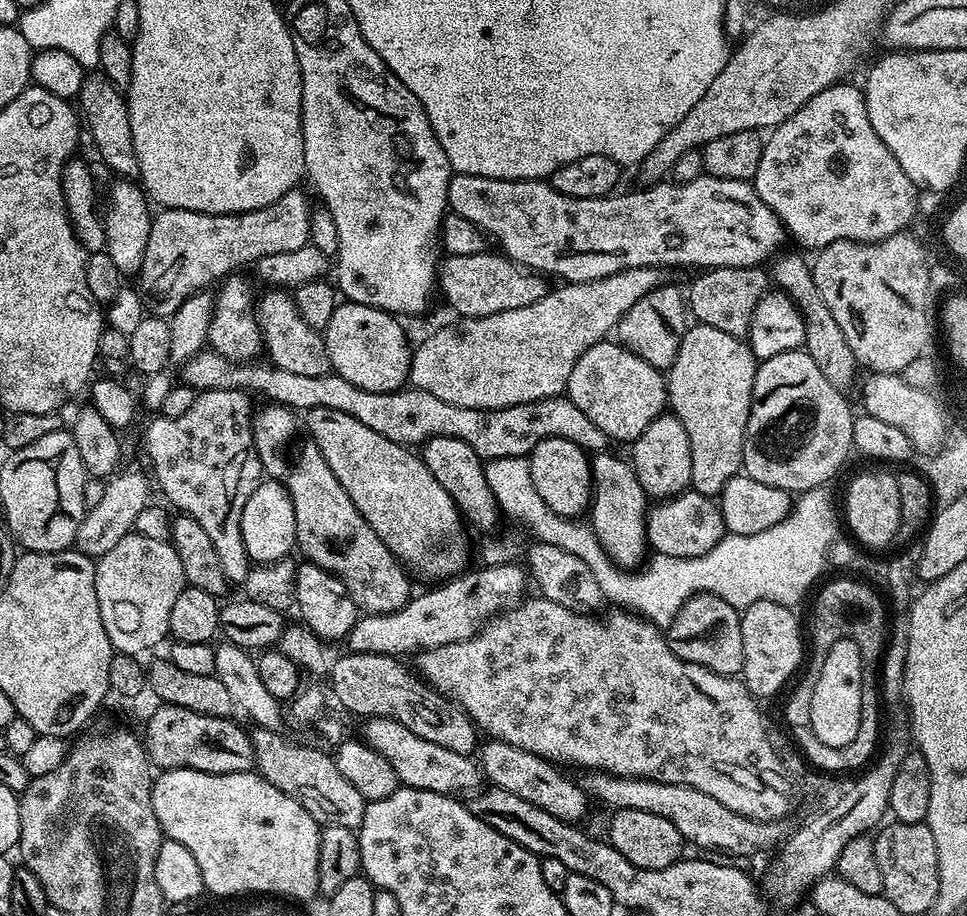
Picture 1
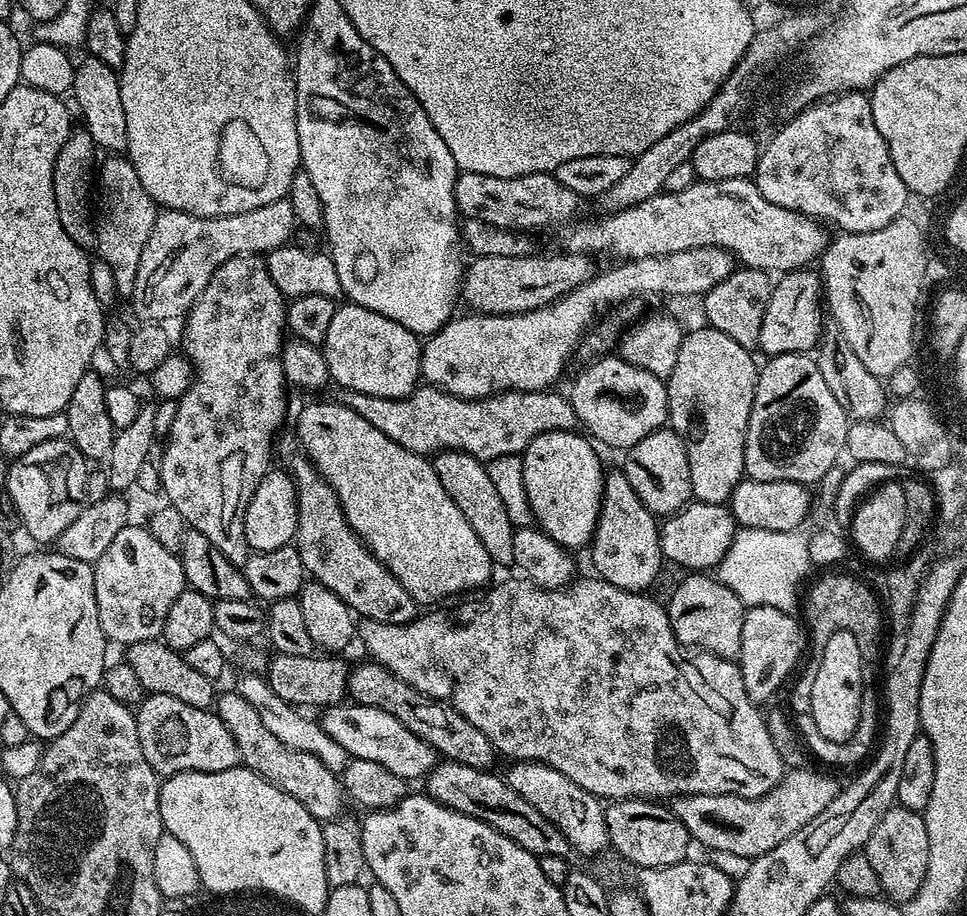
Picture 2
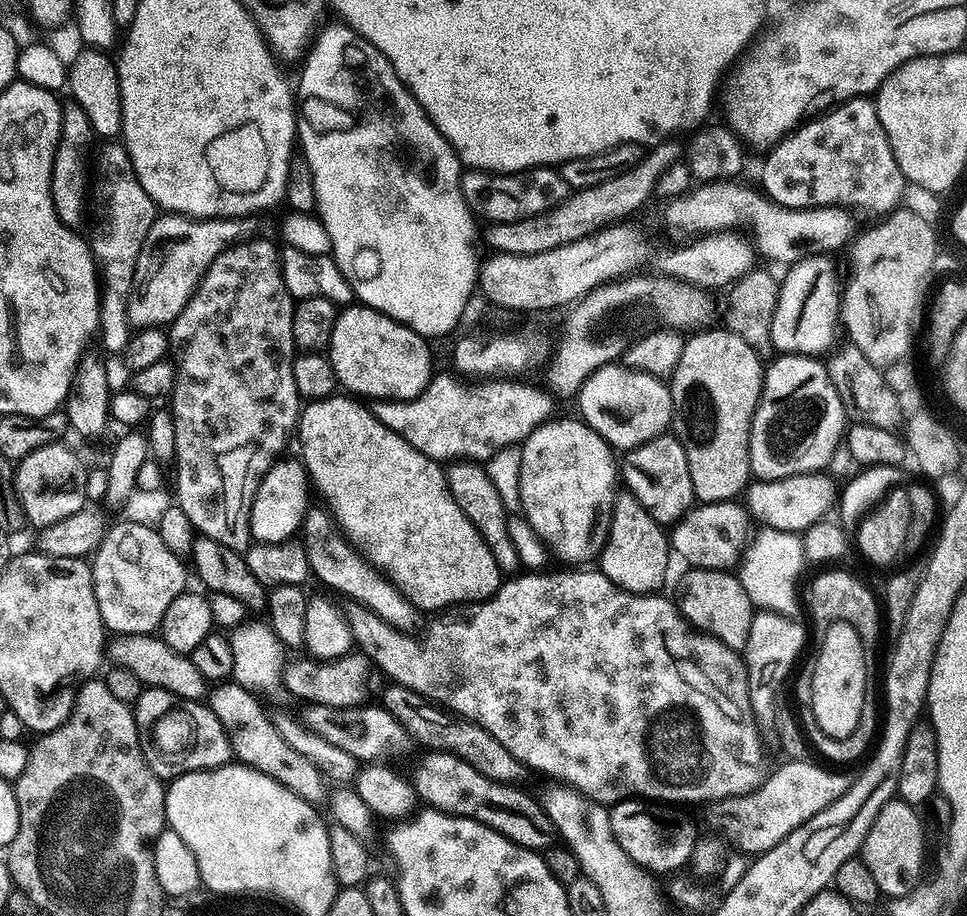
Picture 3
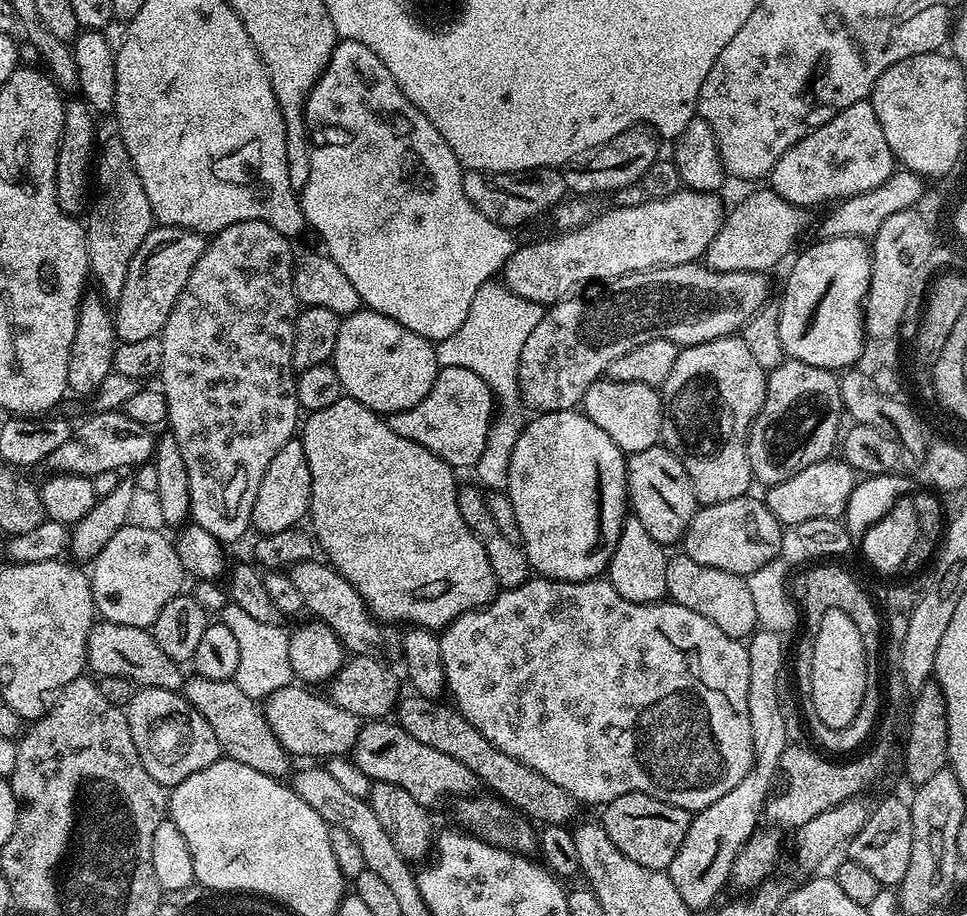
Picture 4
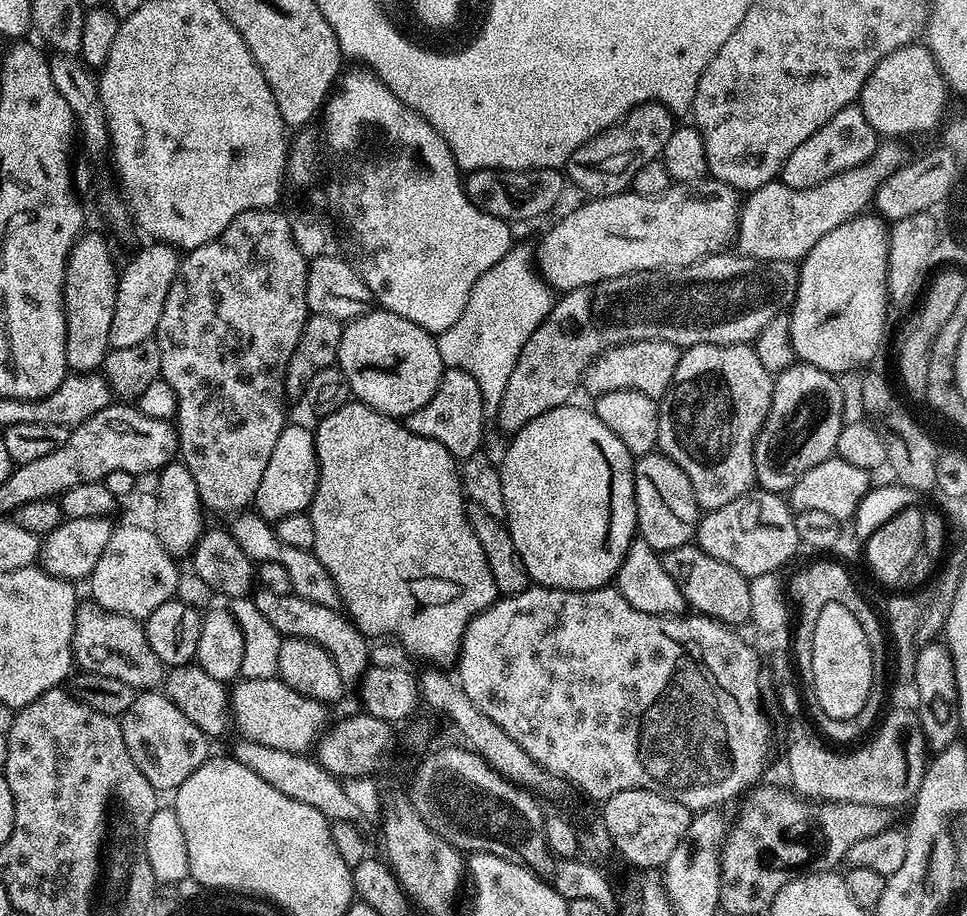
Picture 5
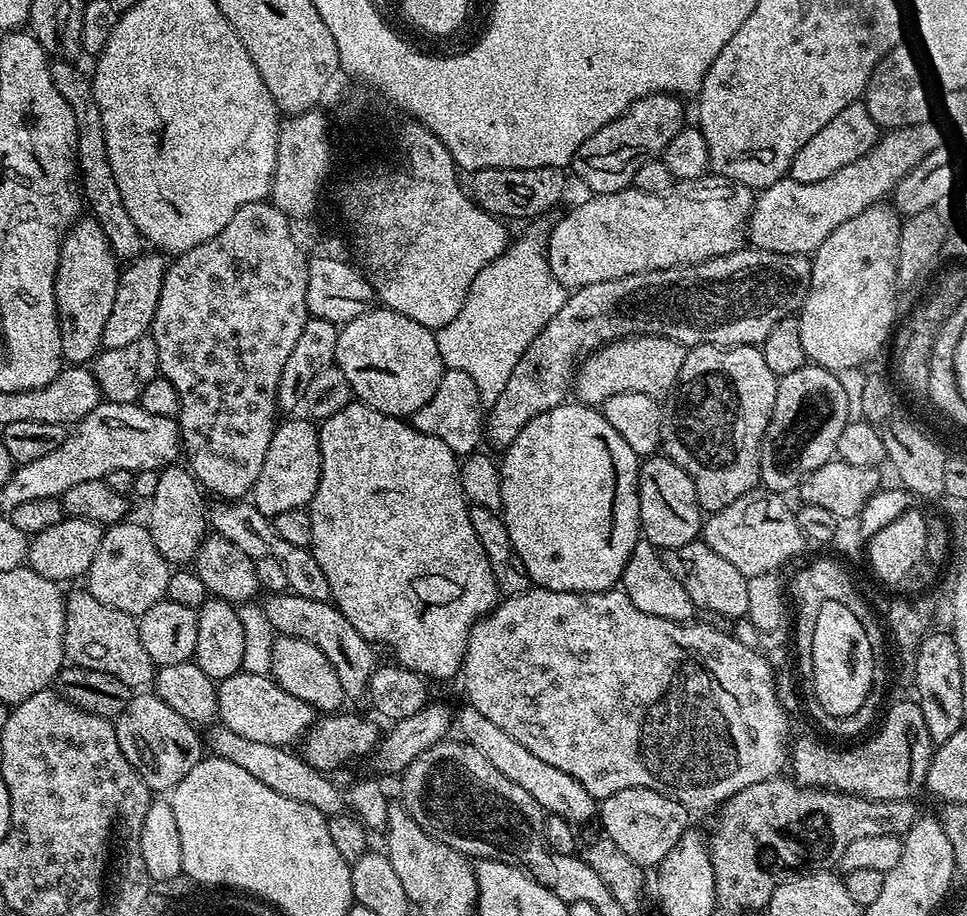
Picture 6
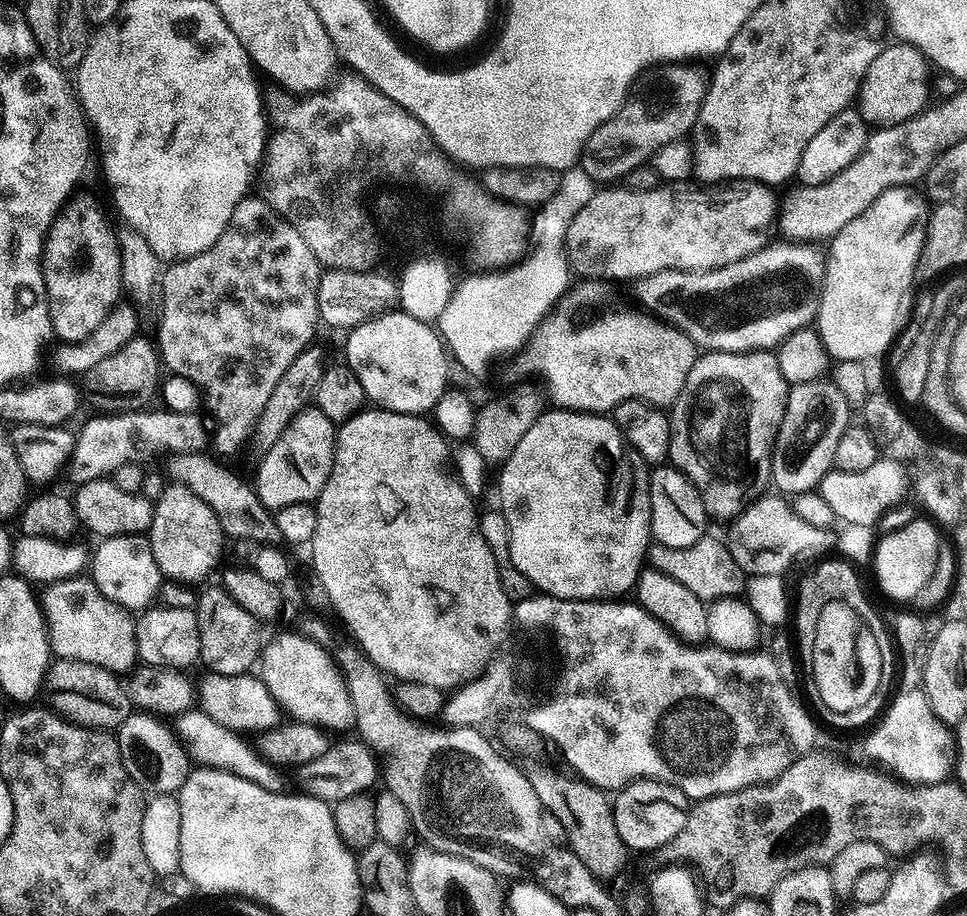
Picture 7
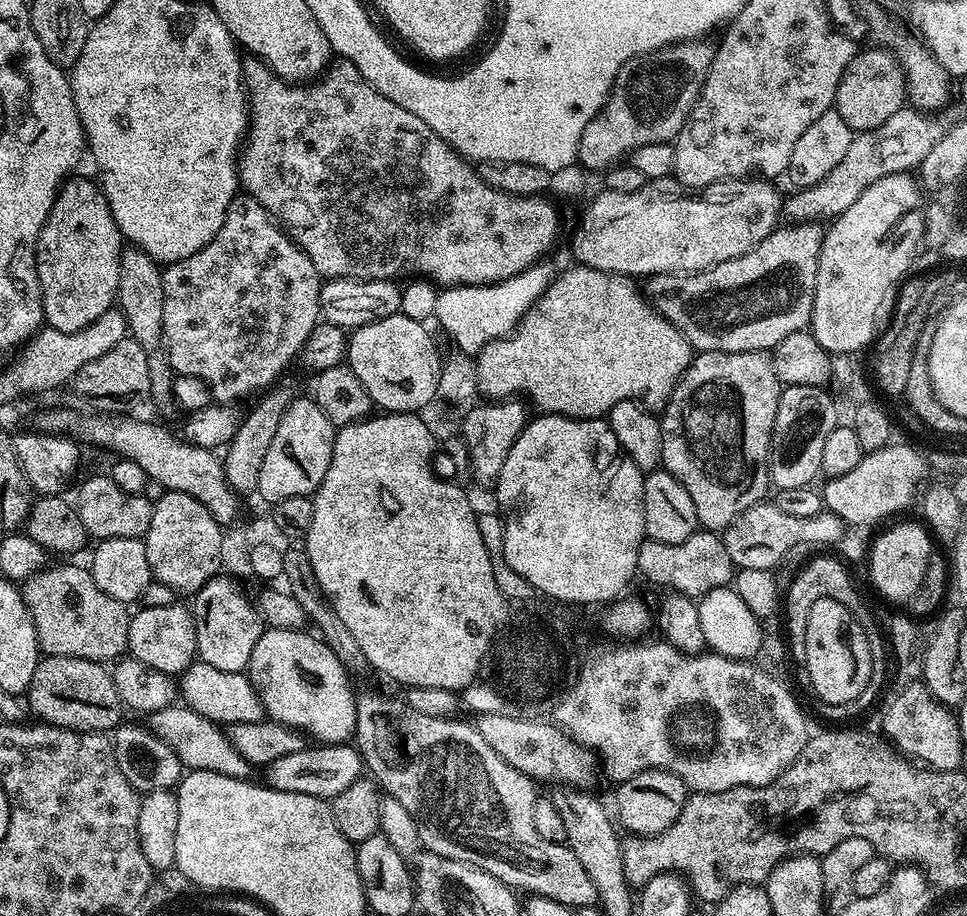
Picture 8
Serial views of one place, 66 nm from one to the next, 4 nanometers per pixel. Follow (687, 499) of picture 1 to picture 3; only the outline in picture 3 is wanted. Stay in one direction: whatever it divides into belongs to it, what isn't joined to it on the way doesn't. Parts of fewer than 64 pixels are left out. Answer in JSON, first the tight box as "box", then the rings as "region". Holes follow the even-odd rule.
{"box":[670,500,750,570],"region":[[[727,500],[717,504],[701,504],[689,508],[688,513],[681,520],[677,520],[670,528],[670,548],[685,560],[685,565],[694,568],[719,568],[721,570],[731,569],[732,563],[741,559],[746,545],[750,540],[750,513],[743,503]]]}

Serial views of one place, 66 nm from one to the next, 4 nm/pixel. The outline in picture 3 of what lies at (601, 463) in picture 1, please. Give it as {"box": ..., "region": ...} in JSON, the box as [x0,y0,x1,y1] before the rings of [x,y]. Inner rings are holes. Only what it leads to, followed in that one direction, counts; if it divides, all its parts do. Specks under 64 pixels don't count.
{"box":[598,490,670,594],"region":[[[624,490],[612,501],[612,515],[606,524],[604,548],[598,557],[598,570],[610,578],[623,592],[656,594],[668,576],[670,536],[650,513]]]}

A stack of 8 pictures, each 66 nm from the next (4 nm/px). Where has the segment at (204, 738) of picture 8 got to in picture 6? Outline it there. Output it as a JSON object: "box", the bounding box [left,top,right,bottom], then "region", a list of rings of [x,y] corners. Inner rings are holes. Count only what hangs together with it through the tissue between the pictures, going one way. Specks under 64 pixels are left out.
{"box":[206,726,345,816],"region":[[[223,726],[213,727],[212,730],[208,738],[206,736],[211,755],[220,756],[226,762],[234,762],[234,766],[242,766],[242,770],[246,770],[246,774],[253,778],[258,778],[262,786],[270,786],[270,790],[274,790],[282,798],[294,798],[294,802],[314,806],[314,810],[324,816],[338,816],[345,811],[345,793],[336,789],[333,777],[307,764],[303,755],[296,753],[295,756],[287,747],[270,746],[270,742],[254,742],[250,738],[242,738],[242,734],[234,734],[234,730]]]}

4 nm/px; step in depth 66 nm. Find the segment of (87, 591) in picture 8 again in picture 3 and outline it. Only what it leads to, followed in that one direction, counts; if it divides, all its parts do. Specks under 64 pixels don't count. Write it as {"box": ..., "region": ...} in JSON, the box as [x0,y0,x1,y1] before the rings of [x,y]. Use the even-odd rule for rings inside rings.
{"box":[106,634,206,701],"region":[[[122,634],[113,635],[106,644],[106,660],[109,665],[130,670],[141,685],[149,688],[164,688],[170,694],[187,700],[203,701],[206,696],[206,681],[198,674],[191,655],[170,650],[166,642],[156,634]],[[205,687],[205,688],[204,688]]]}

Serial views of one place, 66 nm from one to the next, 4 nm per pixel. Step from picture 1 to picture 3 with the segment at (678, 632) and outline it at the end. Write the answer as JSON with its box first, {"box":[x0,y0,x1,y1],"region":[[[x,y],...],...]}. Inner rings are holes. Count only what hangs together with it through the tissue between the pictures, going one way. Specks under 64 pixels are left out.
{"box":[680,567,754,650],"region":[[[689,567],[687,571],[680,580],[680,615],[693,628],[721,640],[726,646],[743,650],[746,638],[750,638],[750,622],[754,615],[754,605],[746,594],[743,579],[719,568]]]}

